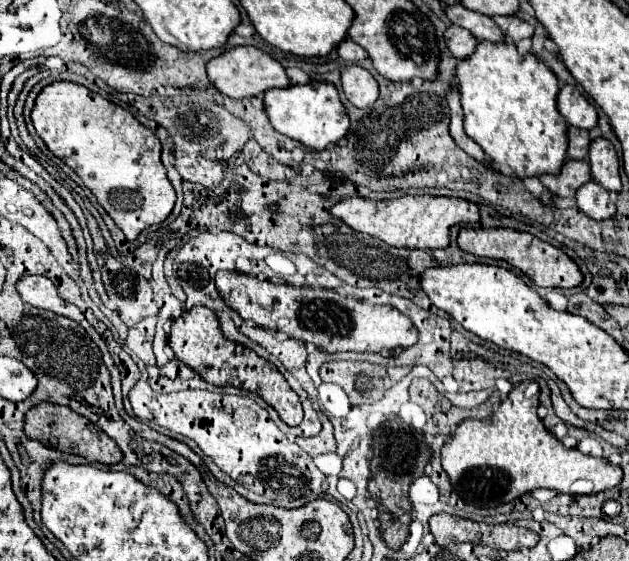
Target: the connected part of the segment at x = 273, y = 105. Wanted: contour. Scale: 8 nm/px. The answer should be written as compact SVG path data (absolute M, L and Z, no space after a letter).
M309 82L303 86L289 86L281 90L265 92L265 110L273 124L273 128L293 140L299 140L307 148L325 150L331 144L337 144L343 136L347 136L351 122L343 102L333 84L329 82Z

